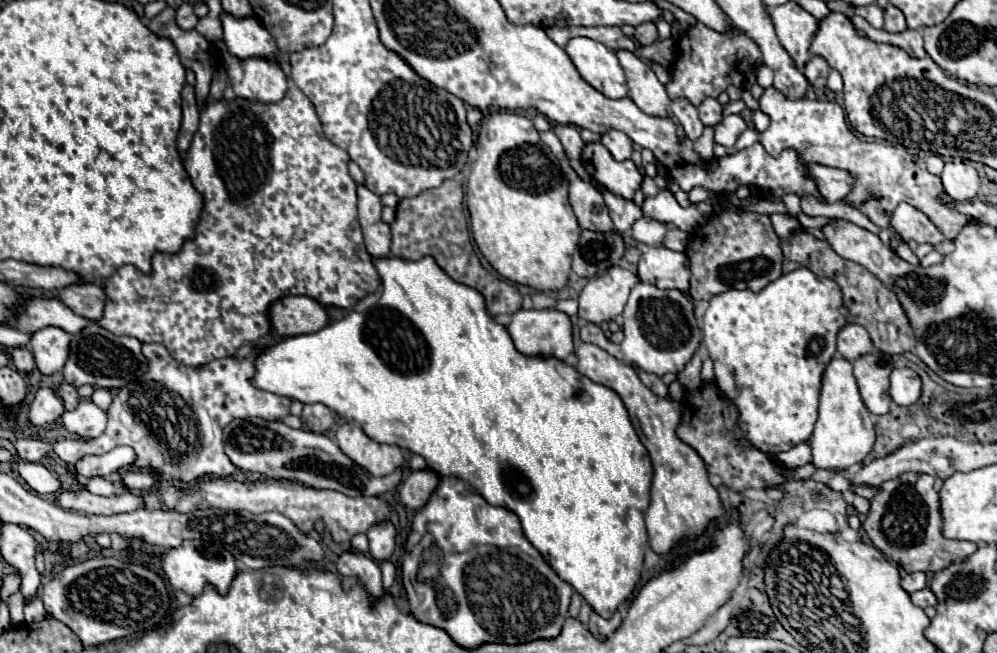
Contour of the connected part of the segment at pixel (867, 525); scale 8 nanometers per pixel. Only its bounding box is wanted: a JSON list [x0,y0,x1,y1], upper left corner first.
[863,473,979,573]

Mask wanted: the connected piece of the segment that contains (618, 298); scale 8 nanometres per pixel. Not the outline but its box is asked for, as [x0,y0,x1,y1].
[579,267,639,325]

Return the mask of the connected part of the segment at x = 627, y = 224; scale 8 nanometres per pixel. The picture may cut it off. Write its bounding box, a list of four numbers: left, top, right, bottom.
[603,189,643,233]

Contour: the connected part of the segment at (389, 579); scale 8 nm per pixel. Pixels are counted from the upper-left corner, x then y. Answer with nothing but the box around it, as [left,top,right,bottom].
[381,561,395,589]

